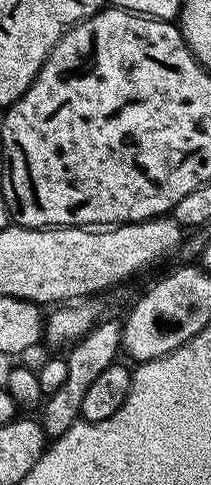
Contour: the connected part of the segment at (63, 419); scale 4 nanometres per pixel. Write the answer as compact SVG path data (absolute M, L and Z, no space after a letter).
M100 320L84 338L79 339L66 351L65 357L69 373L65 376L65 384L61 384L61 388L57 388L57 392L46 395L37 414L37 421L43 425L43 433L47 435L48 439L54 440L65 436L65 432L69 432L72 424L80 421L81 404L85 401L89 387L97 380L97 376L101 376L101 372L105 372L105 368L116 365L118 358L115 357L120 357L122 342L122 325L118 321Z

